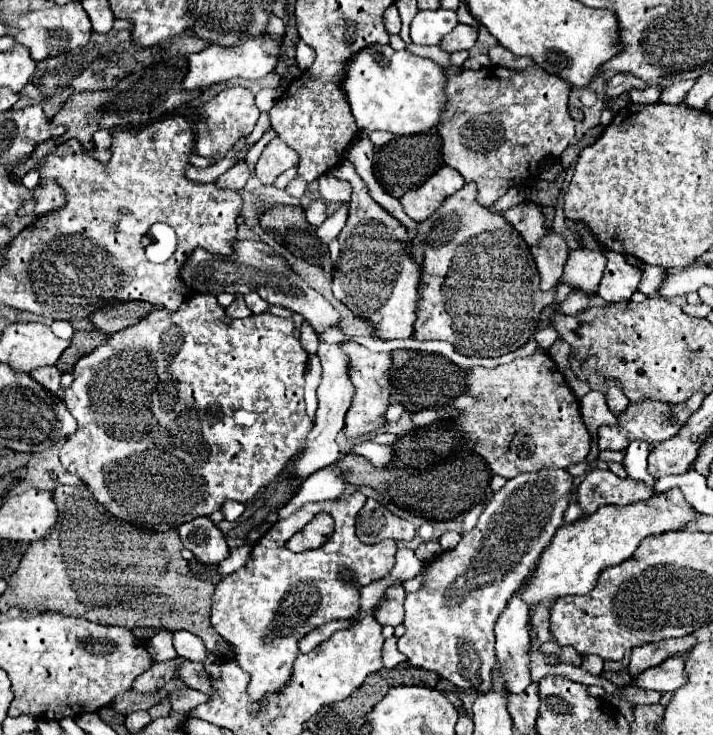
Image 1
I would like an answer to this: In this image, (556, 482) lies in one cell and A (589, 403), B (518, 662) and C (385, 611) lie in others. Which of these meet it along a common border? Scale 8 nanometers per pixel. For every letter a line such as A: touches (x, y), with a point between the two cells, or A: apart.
A: apart
B: touches (497, 618)
C: touches (404, 607)

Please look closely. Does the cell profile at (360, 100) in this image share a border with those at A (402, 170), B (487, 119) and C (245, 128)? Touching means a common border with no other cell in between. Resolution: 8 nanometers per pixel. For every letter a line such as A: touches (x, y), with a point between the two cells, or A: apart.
A: touches (417, 133)
B: touches (446, 100)
C: apart

